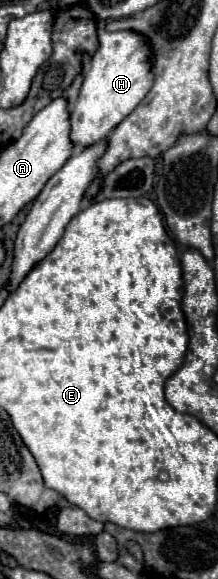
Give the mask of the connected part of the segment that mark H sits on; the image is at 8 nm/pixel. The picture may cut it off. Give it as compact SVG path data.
M100 24L98 38L100 48L86 66L84 84L70 116L70 136L72 142L80 146L90 146L98 140L104 140L126 118L126 114L130 114L138 102L142 102L154 84L154 72L150 70L150 42L146 42L144 34L138 34L134 30L106 32Z

